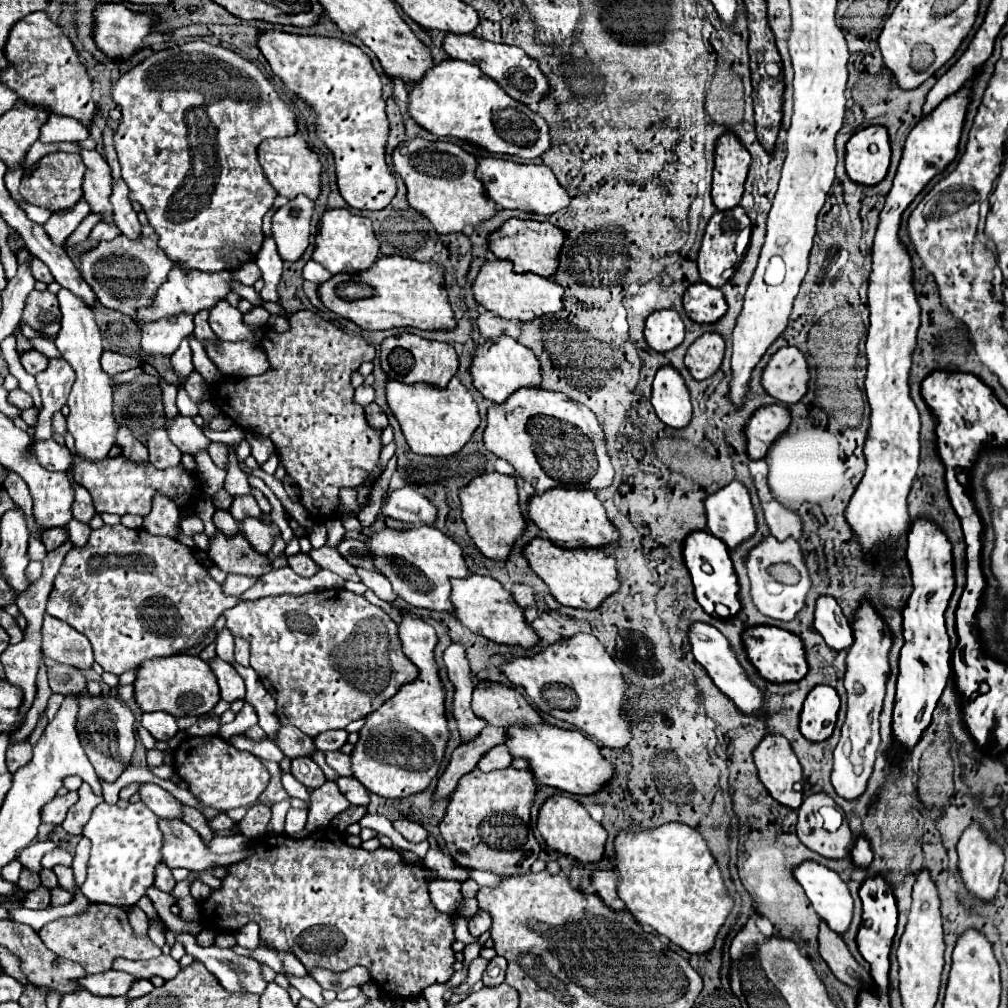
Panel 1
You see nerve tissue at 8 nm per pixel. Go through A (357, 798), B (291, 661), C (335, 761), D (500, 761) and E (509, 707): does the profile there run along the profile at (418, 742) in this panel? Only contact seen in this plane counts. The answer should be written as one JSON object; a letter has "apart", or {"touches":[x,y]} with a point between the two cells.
{"A":{"touches":[361,783]},"B":{"touches":[403,684]},"C":{"touches":[350,765]},"D":"apart","E":"apart"}

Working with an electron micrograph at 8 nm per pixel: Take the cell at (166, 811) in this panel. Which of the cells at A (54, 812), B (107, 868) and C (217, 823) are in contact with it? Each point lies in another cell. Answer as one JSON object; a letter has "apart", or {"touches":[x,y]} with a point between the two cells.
{"A":"apart","B":{"touches":[150,809]},"C":"apart"}

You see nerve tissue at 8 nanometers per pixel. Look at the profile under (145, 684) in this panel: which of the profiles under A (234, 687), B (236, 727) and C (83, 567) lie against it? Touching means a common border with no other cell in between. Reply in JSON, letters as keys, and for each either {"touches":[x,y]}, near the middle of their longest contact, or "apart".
{"A":{"touches":[215,679]},"B":"apart","C":{"touches":[159,656]}}

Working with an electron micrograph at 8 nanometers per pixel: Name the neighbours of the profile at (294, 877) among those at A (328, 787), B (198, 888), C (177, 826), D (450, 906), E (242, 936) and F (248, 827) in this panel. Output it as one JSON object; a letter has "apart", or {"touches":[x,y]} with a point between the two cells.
{"A":{"touches":[320,829]},"B":{"touches":[206,897]},"C":{"touches":[237,861]},"D":{"touches":[431,900]},"E":{"touches":[252,922]},"F":{"touches":[258,836]}}

